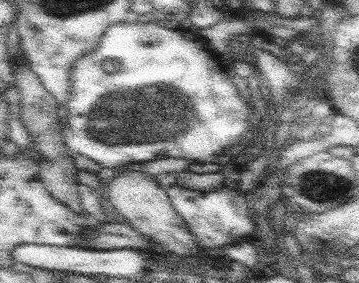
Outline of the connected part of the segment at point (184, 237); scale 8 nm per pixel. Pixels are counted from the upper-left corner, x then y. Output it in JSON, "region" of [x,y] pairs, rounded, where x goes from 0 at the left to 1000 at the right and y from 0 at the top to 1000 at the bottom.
{"region":[[[382,601],[329,608],[323,625],[298,654],[301,703],[295,721],[309,753],[343,760],[362,795],[398,834],[418,841],[432,869],[448,873],[471,898],[526,912],[549,905],[560,873],[549,862],[549,837],[526,813],[513,770],[482,728],[462,664],[454,664],[437,629],[415,611]]]}

